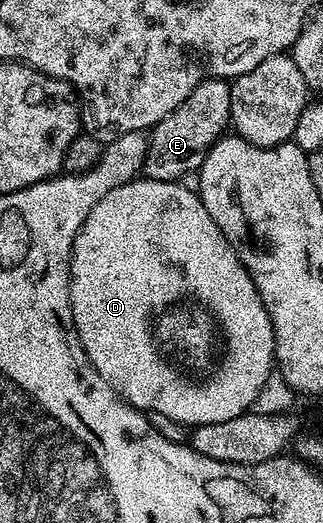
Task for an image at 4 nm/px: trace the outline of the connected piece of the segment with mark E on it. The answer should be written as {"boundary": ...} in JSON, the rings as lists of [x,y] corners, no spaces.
{"boundary":[[[209,78],[201,82],[163,120],[159,120],[148,135],[149,147],[143,167],[144,177],[160,182],[176,182],[184,179],[184,174],[200,171],[205,155],[226,133],[230,125],[231,108],[230,83],[223,78]]]}

